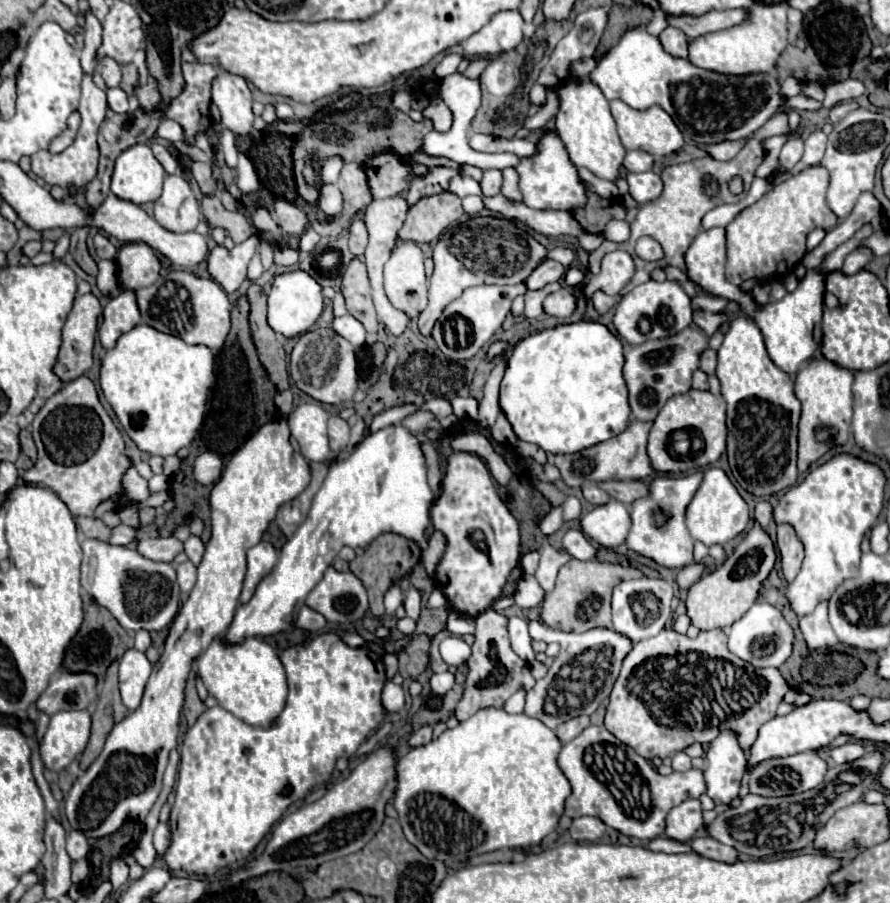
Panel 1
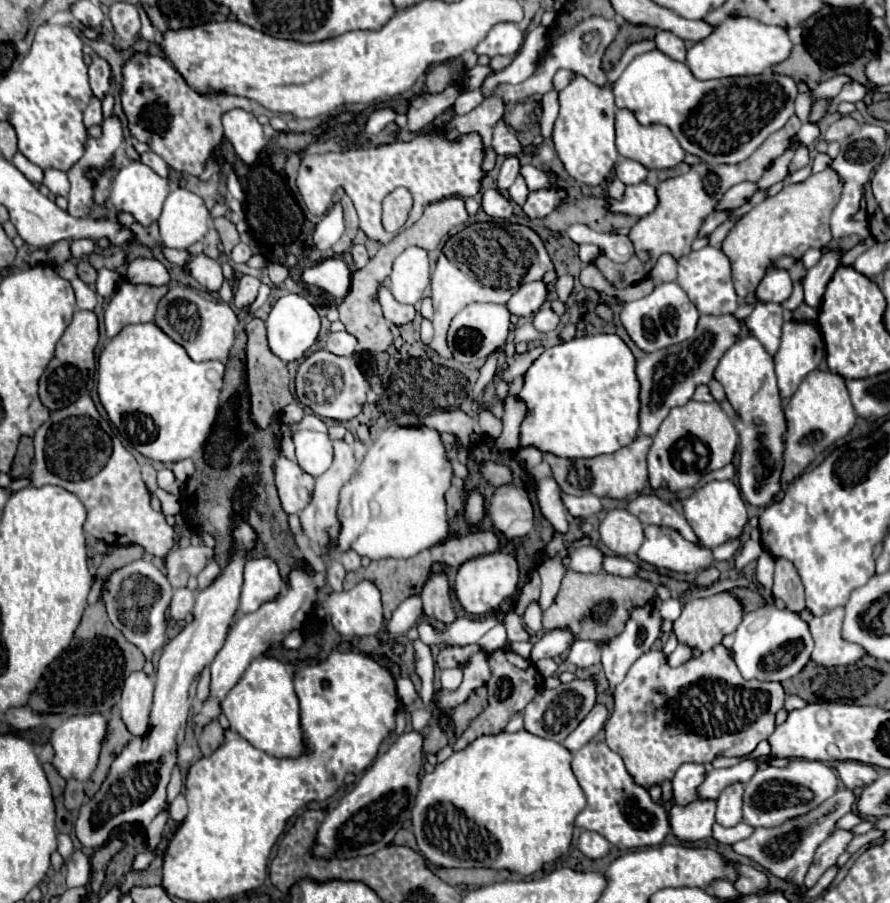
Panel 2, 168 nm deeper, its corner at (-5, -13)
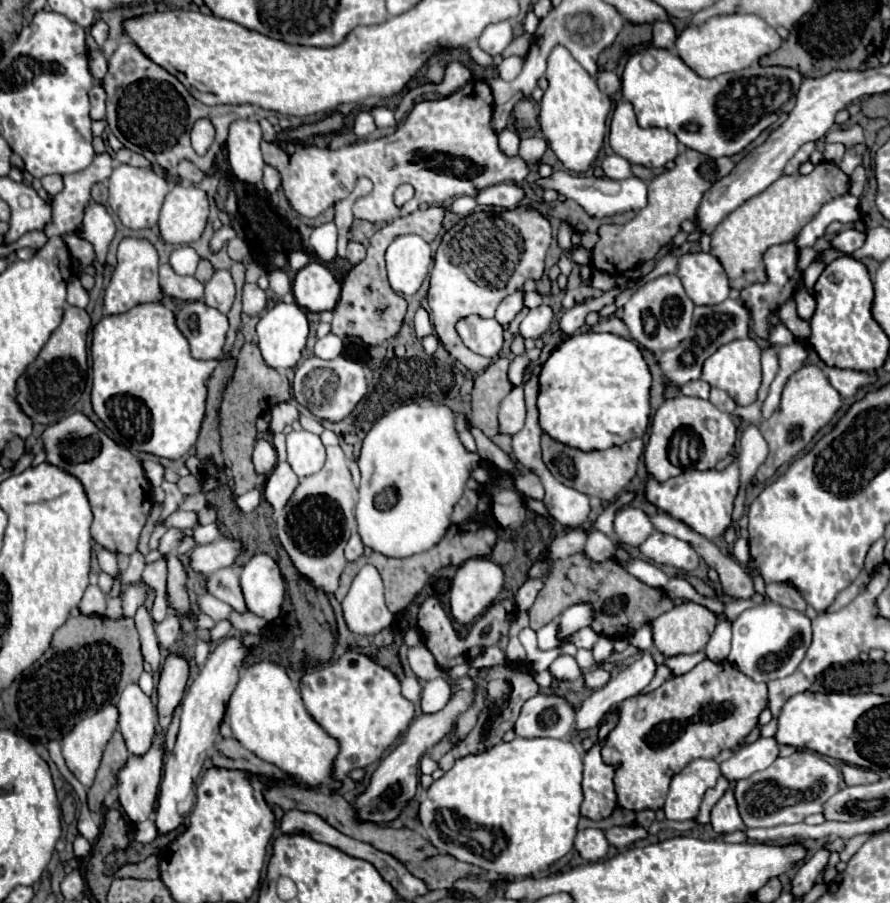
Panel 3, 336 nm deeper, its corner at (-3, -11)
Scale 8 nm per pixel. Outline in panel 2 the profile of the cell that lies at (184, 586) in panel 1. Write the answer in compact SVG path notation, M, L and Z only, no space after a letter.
M189 588L175 590L173 602L171 602L171 608L169 608L171 618L183 620L193 610L193 604L195 604L195 592L193 590L189 590Z

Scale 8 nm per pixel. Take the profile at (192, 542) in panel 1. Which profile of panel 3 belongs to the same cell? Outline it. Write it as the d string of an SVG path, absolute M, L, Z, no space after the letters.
M223 568L223 570L217 570L217 574L211 574L207 578L207 590L215 598L227 602L239 614L247 612L247 604L239 586L239 576L233 568Z

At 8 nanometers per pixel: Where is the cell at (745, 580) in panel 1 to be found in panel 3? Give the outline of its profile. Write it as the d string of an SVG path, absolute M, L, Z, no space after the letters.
M683 602L681 606L671 608L669 612L657 616L651 622L653 628L653 644L657 648L657 652L661 652L663 656L677 656L677 654L693 654L705 648L709 636L713 634L717 624L717 616L713 612L709 612L707 608L695 604L695 602Z

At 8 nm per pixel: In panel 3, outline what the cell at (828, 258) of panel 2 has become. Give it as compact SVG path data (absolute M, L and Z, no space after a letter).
M801 286L801 290L797 290L795 302L797 302L797 316L801 320L811 320L813 312L815 312L815 298L807 292L805 286Z

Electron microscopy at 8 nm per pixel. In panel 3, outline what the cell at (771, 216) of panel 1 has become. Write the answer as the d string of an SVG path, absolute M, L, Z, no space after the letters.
M821 162L807 176L791 174L781 176L761 194L749 198L737 210L733 210L711 234L711 254L721 262L729 276L729 286L743 290L745 286L767 282L763 252L773 244L783 244L797 238L801 228L813 220L825 202L849 192L849 178L833 162Z

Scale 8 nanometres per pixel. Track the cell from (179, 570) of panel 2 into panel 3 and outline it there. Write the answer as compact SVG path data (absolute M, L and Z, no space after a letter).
M219 538L211 544L205 546L195 546L191 552L191 568L201 572L201 574L211 574L215 570L233 566L239 552L241 552L243 542L235 538Z

